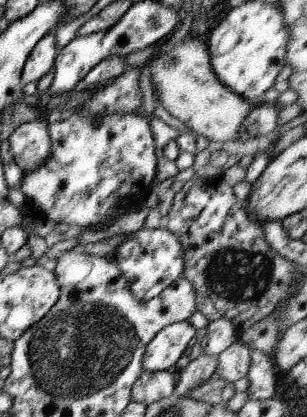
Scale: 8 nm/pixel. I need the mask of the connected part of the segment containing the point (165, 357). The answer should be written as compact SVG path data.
M178 321L165 326L151 338L141 356L143 371L172 371L174 364L193 338L195 329L186 321Z

